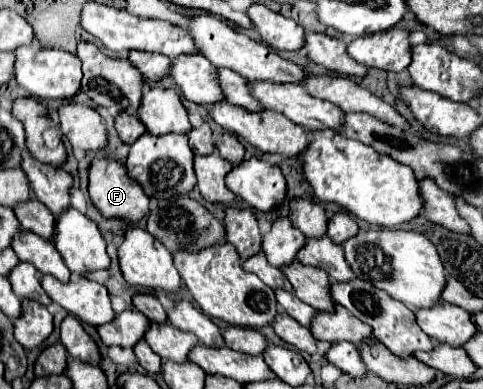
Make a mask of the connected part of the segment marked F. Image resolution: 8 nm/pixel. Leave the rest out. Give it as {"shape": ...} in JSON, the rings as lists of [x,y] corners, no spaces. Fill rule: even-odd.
{"shape":[[[98,158],[90,166],[90,186],[88,186],[92,204],[100,210],[104,218],[120,218],[128,222],[140,222],[148,216],[148,196],[142,192],[138,182],[134,182],[130,176],[126,176],[124,164],[110,160],[110,158]]]}

